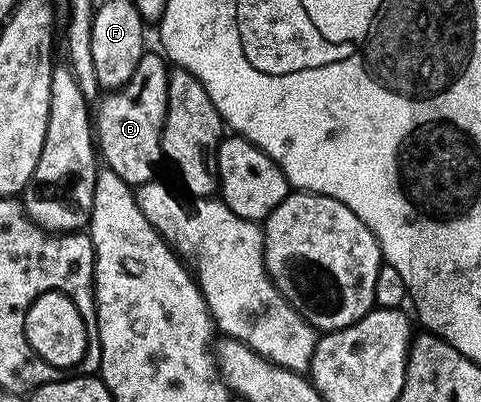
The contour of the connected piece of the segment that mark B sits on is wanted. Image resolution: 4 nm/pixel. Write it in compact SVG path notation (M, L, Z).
M144 53L133 77L118 89L104 94L93 111L93 135L106 166L126 183L152 182L151 170L163 154L163 122L167 112L168 64L162 54Z

